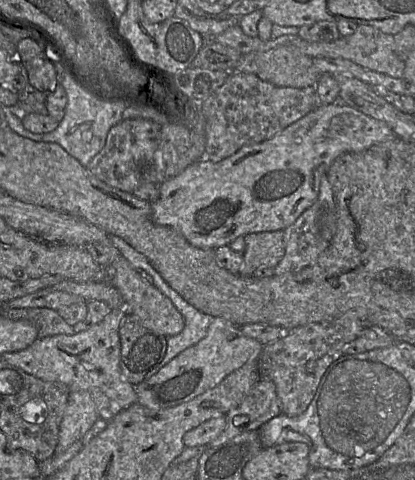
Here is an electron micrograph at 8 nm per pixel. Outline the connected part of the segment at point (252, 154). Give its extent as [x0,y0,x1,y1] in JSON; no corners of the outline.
[151,103,396,249]

